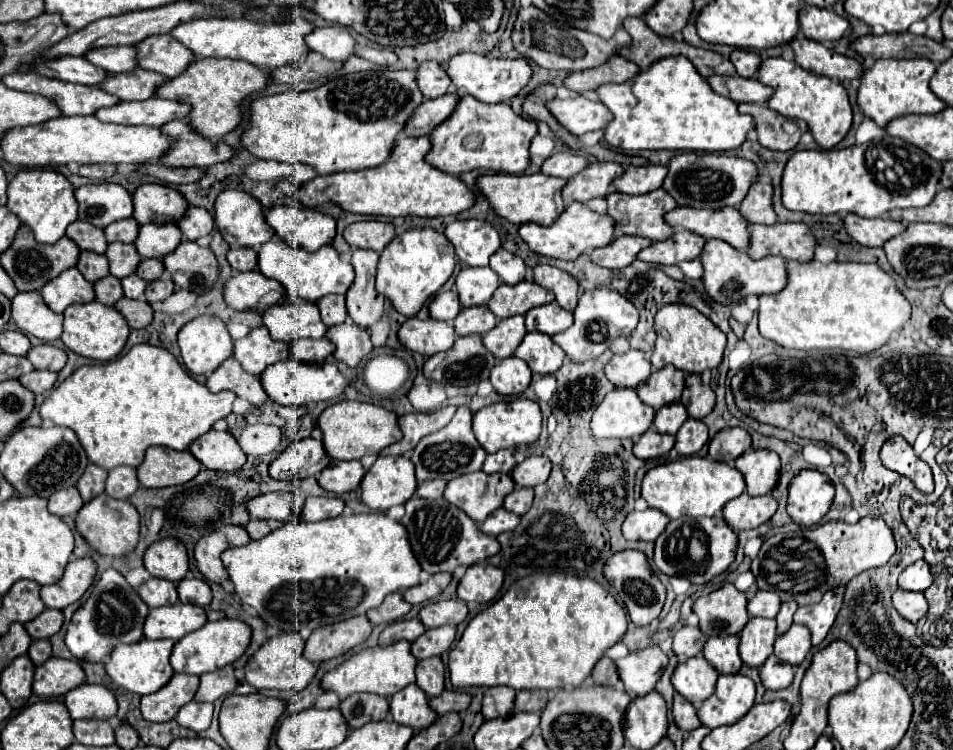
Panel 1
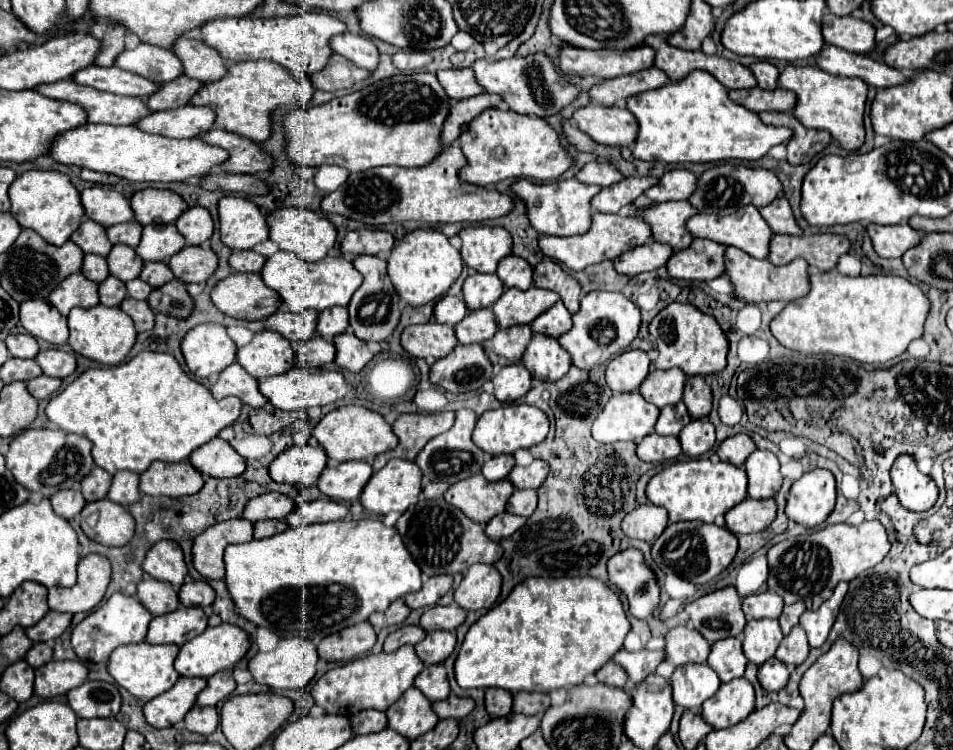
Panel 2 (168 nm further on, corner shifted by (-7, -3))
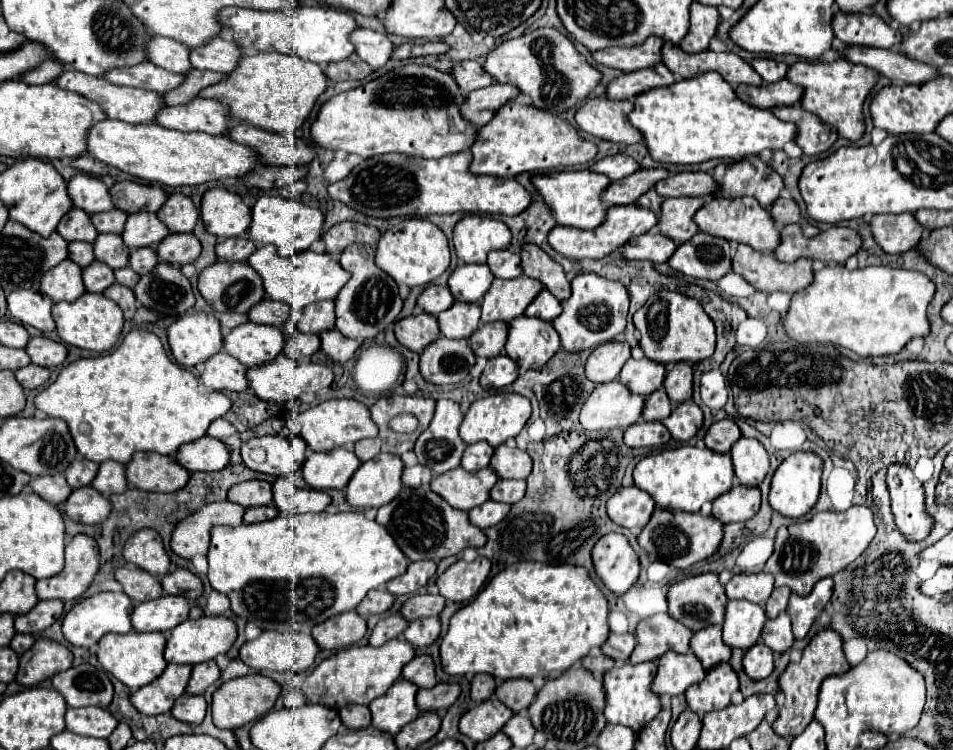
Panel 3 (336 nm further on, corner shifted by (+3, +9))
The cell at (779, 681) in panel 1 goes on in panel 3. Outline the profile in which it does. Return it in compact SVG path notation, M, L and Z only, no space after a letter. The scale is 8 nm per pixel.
M761 640L743 654L743 668L749 678L763 680L773 672L773 652Z

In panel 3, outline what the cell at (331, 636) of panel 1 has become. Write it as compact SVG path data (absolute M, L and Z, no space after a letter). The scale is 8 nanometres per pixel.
M353 610L345 614L337 614L323 624L313 628L313 638L319 648L341 650L355 642L359 642L367 632L365 620Z

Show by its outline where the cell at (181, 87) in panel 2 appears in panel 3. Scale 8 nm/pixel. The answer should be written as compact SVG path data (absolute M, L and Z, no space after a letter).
M191 70L191 72L185 76L185 82L183 82L179 88L175 88L175 90L163 94L163 100L165 100L165 104L169 104L169 106L173 106L173 104L185 104L185 102L197 98L203 88L217 84L217 82L221 82L223 78L225 78L225 76L219 74L219 72Z

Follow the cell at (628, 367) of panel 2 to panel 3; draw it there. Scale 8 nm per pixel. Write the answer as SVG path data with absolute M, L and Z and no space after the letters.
M617 340L605 342L597 346L587 358L585 376L595 384L615 380L629 358L631 358L631 348L627 342L617 342Z

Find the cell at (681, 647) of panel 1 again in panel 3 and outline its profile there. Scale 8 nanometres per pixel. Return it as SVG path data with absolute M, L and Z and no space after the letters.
M655 614L649 616L645 620L641 620L635 628L635 638L637 638L637 646L633 650L633 654L629 656L629 664L641 664L641 662L649 662L649 660L657 660L661 658L661 654L673 650L673 652L689 652L689 640L691 640L691 630L685 628L681 622L673 620L669 614Z

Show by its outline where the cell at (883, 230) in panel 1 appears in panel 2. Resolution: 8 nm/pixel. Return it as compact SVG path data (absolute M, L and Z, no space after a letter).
M869 224L867 234L873 242L875 252L881 258L901 258L905 250L919 244L921 236L909 224L895 224L895 226L879 226Z

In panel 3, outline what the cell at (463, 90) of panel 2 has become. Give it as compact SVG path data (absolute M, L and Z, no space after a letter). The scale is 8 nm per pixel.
M467 60L467 62L461 62L459 66L455 66L451 70L453 78L457 80L461 92L469 94L471 90L479 90L479 88L485 88L485 86L491 86L493 84L493 76L489 76L483 66L475 60Z

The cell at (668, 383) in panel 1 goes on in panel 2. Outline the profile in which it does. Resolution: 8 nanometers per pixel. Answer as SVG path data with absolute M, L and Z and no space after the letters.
M679 368L653 370L647 380L639 386L641 396L657 408L677 404L683 398L685 374Z

